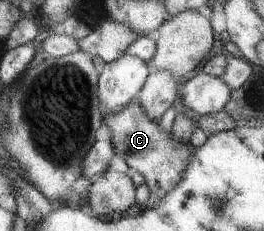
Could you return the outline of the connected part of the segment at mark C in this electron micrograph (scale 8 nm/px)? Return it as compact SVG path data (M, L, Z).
M134 99L116 114L103 114L102 121L110 131L113 151L120 154L125 164L144 177L149 195L142 207L154 208L166 192L170 192L184 176L184 168L190 162L193 147L187 142L176 142L170 132L158 128L158 121L148 120L140 104Z

